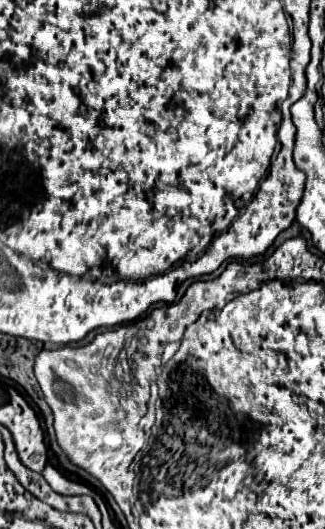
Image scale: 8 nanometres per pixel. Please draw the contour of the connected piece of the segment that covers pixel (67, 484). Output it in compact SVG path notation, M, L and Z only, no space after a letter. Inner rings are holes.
M48 465L42 475L44 475L44 479L50 483L50 487L52 487L56 493L62 493L62 495L92 495L92 497L98 495L92 487L88 487L88 485L84 485L84 483L78 483L78 481L66 479L66 477L64 477L56 467L52 467L52 465Z

